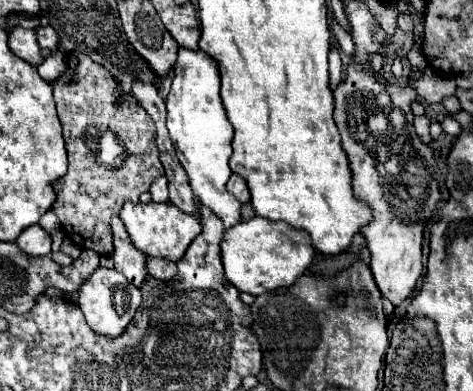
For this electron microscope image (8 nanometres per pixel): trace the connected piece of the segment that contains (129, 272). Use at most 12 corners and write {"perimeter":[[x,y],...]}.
{"perimeter":[[118,216],[112,218],[114,268],[142,286],[146,254],[136,250]]}

